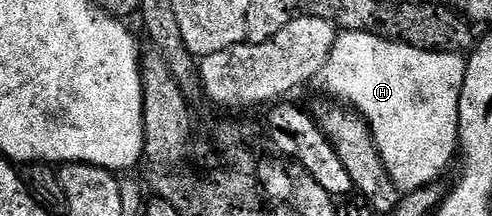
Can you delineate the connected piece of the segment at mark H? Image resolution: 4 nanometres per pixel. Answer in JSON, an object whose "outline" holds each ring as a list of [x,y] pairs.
{"outline":[[[347,31],[338,36],[321,81],[341,98],[338,100],[353,106],[366,119],[390,179],[406,193],[432,186],[458,154],[460,99],[466,72],[467,62],[463,55],[414,49],[398,40],[379,39],[364,31]]]}

